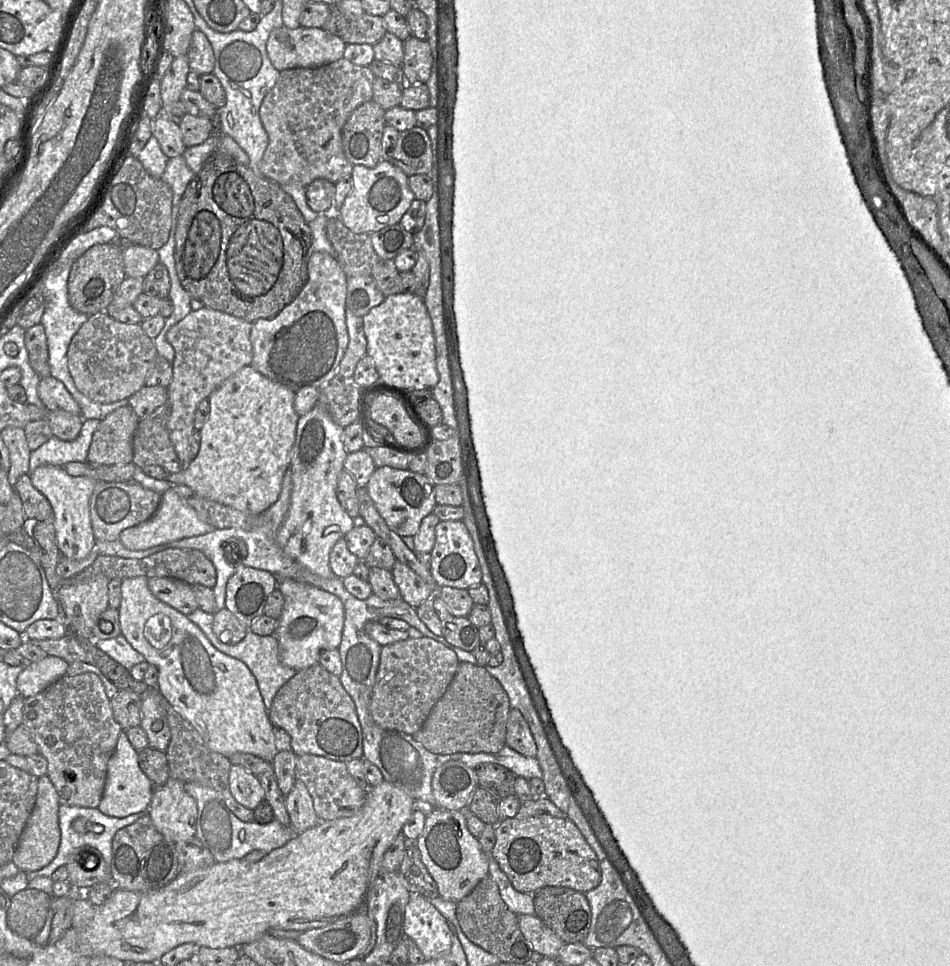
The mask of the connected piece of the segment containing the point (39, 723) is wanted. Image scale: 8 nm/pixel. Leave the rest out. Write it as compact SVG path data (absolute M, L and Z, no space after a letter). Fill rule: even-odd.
M94 673L64 675L45 690L24 700L22 725L37 744L38 754L47 760L46 776L54 785L61 805L98 808L108 761L115 752L119 735L124 731L113 717L110 702L101 680Z

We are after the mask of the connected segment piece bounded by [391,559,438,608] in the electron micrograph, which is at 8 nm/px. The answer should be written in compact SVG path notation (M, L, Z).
M397 559L391 569L391 573L401 598L414 608L437 594L438 587L436 585L429 585L412 569Z

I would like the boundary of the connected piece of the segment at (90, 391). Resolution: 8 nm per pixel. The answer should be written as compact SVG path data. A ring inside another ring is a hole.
M105 312L94 314L73 336L68 352L68 368L77 389L91 400L113 403L128 399L146 386L146 378L158 352L140 324L126 324Z

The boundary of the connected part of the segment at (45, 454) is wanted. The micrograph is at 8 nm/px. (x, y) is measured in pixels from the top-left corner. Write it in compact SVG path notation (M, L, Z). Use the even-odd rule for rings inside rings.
M85 419L78 437L72 441L63 441L52 436L38 449L31 451L29 473L41 465L64 466L69 462L87 461L88 450L101 420Z

